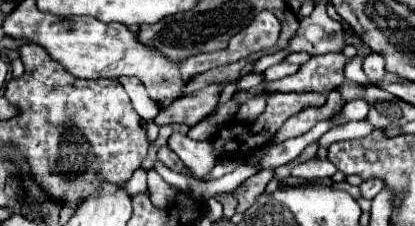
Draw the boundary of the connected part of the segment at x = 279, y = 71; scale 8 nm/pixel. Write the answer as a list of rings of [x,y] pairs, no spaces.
[[[278,63],[278,65],[272,65],[268,67],[264,73],[262,73],[262,85],[268,85],[270,81],[276,81],[276,79],[282,79],[286,75],[292,75],[294,71],[298,71],[298,65],[290,65],[290,63]]]

